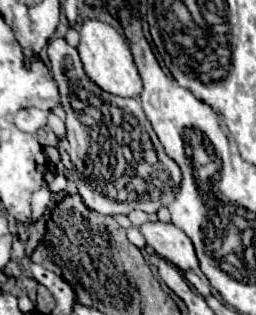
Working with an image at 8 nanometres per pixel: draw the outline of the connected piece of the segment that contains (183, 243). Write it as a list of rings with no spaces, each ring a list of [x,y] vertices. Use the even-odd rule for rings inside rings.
[[[150,222],[140,226],[142,236],[146,238],[146,244],[166,262],[174,264],[182,272],[194,270],[200,274],[200,262],[196,258],[192,240],[174,224],[162,224],[162,222]]]

